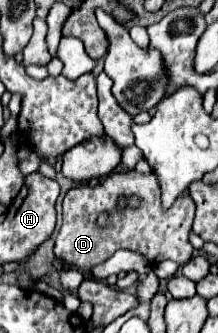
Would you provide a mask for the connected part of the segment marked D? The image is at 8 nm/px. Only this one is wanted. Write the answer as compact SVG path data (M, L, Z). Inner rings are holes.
M134 170L110 174L94 188L84 184L72 188L64 196L64 222L56 236L54 254L60 262L70 264L82 272L90 272L94 266L104 264L120 248L132 248L134 252L144 254L152 266L162 260L186 264L194 252L192 244L188 242L192 218L194 218L194 202L188 194L178 198L178 202L174 202L170 210L166 212L162 210L158 202L158 182L154 174L138 174ZM120 194L126 198L130 194L138 194L142 198L142 204L136 210L126 208L124 214L118 214L116 200ZM102 210L110 212L110 220L104 228L98 228L96 218Z

